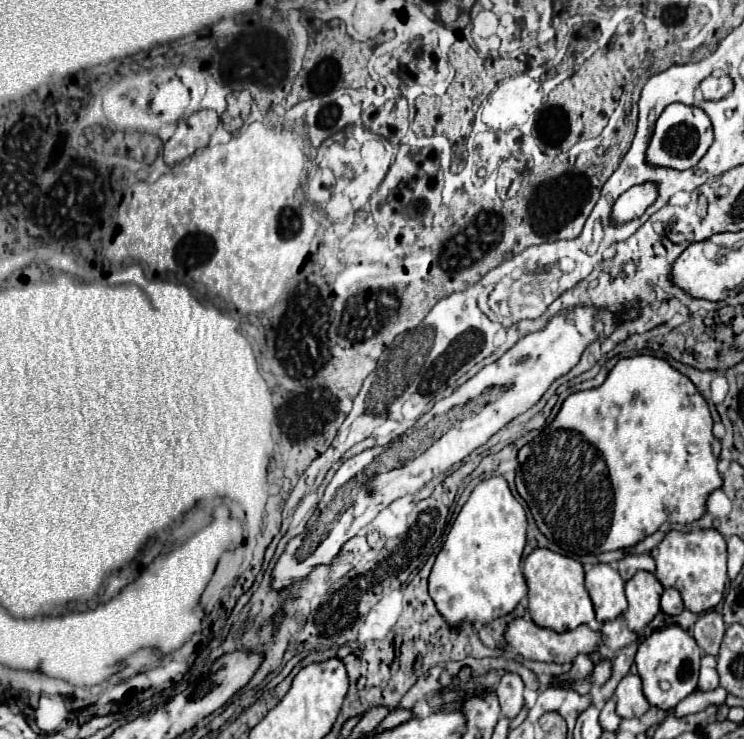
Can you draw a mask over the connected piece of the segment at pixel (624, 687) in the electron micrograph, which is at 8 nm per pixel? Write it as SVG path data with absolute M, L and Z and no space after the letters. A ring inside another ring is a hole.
M625 676L617 690L615 690L615 702L617 702L617 714L621 718L639 718L649 710L649 702L643 696L643 686L639 676Z

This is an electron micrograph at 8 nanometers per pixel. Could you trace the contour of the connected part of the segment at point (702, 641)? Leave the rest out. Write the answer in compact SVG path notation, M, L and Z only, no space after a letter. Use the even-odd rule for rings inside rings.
M709 610L695 622L695 626L689 630L689 634L695 638L697 646L703 650L703 654L717 656L725 628L727 626L723 624L721 614L717 610Z

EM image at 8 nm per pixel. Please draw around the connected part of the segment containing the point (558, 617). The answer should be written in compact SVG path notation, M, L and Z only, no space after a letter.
M537 548L525 558L523 576L529 586L529 616L537 626L553 632L567 632L581 624L589 624L595 618L591 598L583 586L583 566L577 560L547 548Z

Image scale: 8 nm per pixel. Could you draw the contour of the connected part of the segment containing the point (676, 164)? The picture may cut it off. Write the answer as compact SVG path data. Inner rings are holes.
M671 104L663 110L663 114L657 118L653 138L649 142L649 148L645 152L645 162L653 168L673 168L673 170L687 170L695 168L697 162L703 158L703 154L709 150L713 142L713 128L711 120L705 116L703 110L685 106L685 104Z

